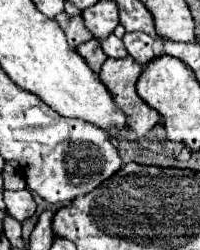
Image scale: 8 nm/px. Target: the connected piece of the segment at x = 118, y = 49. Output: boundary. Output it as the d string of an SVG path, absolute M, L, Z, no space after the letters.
M109 35L109 37L101 43L101 47L103 47L105 55L107 55L107 57L113 57L113 59L121 59L121 57L127 55L127 51L125 51L125 47L123 47L123 41L117 39L115 35Z

